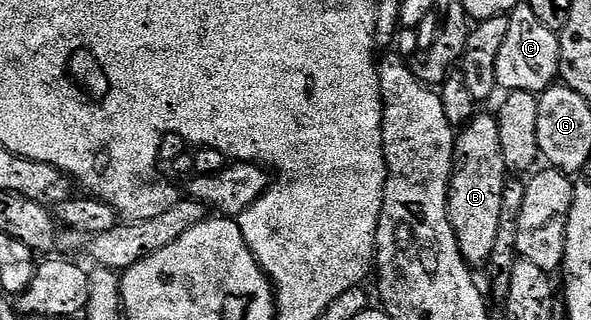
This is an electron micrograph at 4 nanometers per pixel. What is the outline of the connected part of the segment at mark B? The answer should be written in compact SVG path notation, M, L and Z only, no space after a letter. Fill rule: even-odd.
M479 112L469 125L456 137L456 164L454 176L450 179L450 222L467 265L477 267L491 260L496 247L497 233L500 231L501 203L508 180L506 160L502 154L500 127L497 116Z

